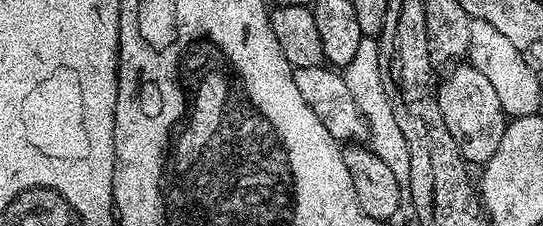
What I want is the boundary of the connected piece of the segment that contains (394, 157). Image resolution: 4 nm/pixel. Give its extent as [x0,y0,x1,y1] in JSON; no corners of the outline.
[341,38,410,194]

